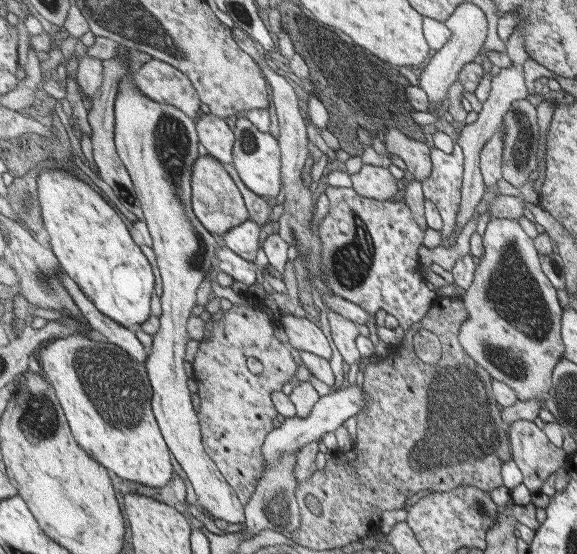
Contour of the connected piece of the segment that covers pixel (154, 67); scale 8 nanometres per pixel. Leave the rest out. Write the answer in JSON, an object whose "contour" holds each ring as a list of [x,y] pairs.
{"contour":[[[153,58],[134,70],[134,73],[135,84],[149,98],[177,107],[193,118],[201,115],[201,95],[185,72],[161,59]]]}

